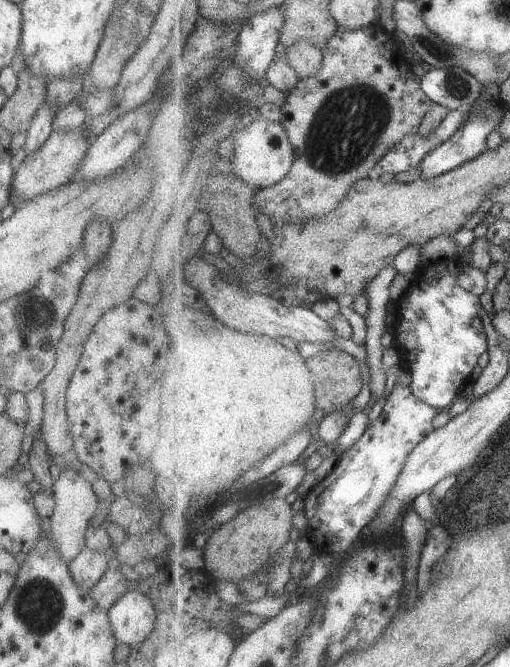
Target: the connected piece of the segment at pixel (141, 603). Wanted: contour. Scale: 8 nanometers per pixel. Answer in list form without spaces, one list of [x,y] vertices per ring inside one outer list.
[[[139,591],[126,592],[107,612],[118,644],[134,648],[154,630],[156,608]]]

